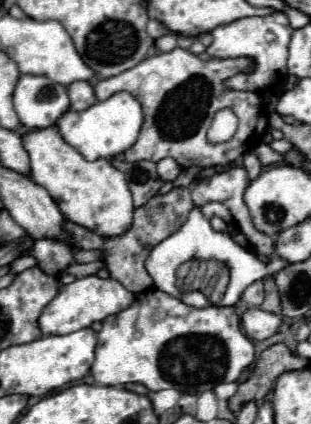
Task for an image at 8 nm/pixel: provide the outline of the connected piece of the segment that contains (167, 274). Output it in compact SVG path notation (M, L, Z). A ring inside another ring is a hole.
M194 207L194 209L190 211L190 215L188 215L188 221L186 221L174 235L170 235L168 239L164 239L160 245L156 245L156 247L152 249L150 257L146 259L146 269L148 269L150 277L154 279L154 287L158 287L160 291L164 291L164 293L168 293L168 295L172 295L172 297L178 297L178 299L184 301L186 305L192 305L192 307L198 307L198 309L210 307L212 303L206 299L204 293L200 293L200 291L186 291L186 293L182 293L182 291L178 291L178 287L176 287L176 269L178 269L182 263L190 261L190 259L202 259L202 261L206 261L206 259L216 259L216 261L222 261L222 263L230 269L230 283L228 283L226 293L224 293L224 297L222 297L222 301L220 301L220 305L226 305L226 307L234 307L248 285L252 285L254 281L260 281L260 279L272 275L272 273L280 271L280 269L286 265L280 257L274 259L274 261L270 261L270 263L262 263L250 249L240 247L228 233L218 233L218 231L214 231L214 229L210 227L210 221L202 215L200 207Z

